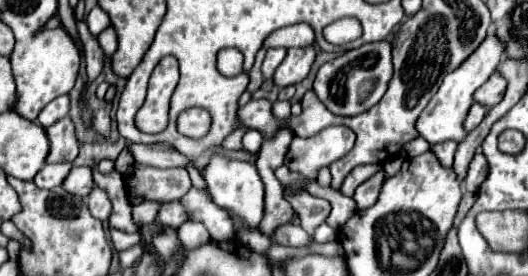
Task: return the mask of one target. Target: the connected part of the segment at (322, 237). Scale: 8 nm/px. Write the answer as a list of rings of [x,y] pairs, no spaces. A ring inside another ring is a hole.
[[[321,224],[317,230],[315,230],[315,242],[319,244],[325,244],[325,242],[335,242],[337,240],[337,230],[327,226],[327,224]]]

